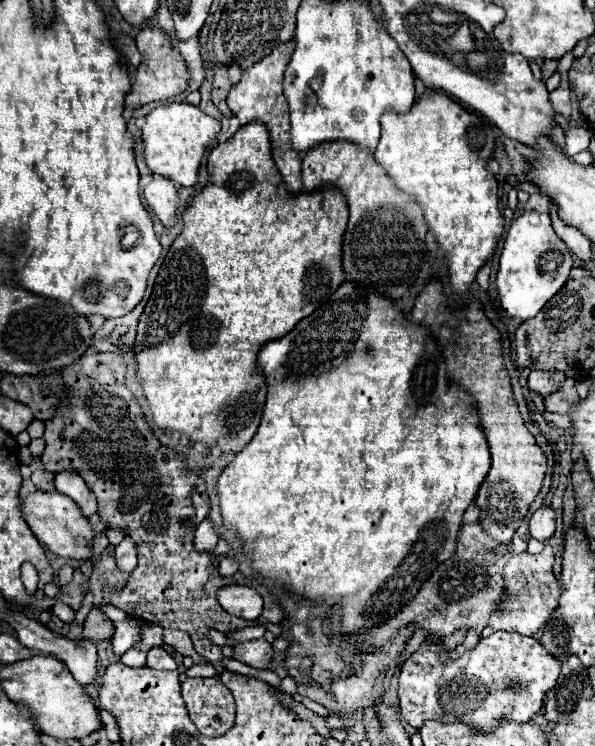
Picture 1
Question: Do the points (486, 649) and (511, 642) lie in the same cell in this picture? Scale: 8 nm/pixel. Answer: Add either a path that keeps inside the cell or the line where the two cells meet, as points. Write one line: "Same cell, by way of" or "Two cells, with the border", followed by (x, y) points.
Same cell, by way of (499, 655)

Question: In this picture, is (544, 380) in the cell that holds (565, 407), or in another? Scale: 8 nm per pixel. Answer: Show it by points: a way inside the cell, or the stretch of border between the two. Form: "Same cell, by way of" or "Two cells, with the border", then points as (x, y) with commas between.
Two cells, with the border (544, 398), (545, 396), (551, 395), (553, 392), (558, 392), (561, 389), (561, 386), (563, 385), (565, 378)

